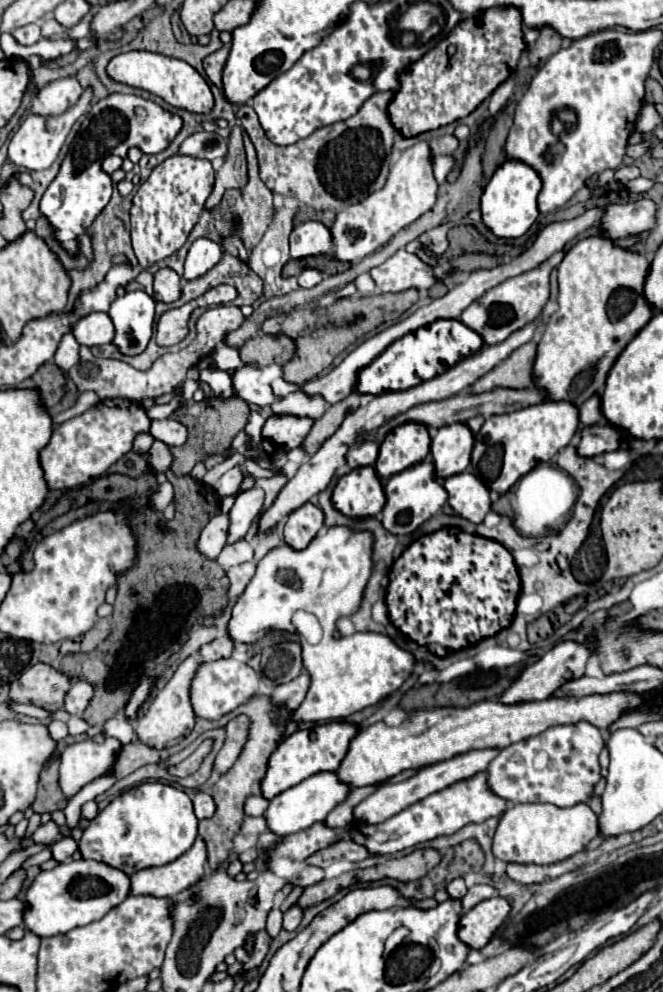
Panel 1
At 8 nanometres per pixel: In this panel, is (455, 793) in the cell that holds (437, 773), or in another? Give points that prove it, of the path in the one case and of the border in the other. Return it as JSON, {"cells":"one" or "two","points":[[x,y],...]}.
{"cells":"two","points":[[423,799],[426,796],[430,796],[430,794],[434,794],[434,792],[445,790],[450,784],[458,780],[467,780],[474,777],[475,774]]}

